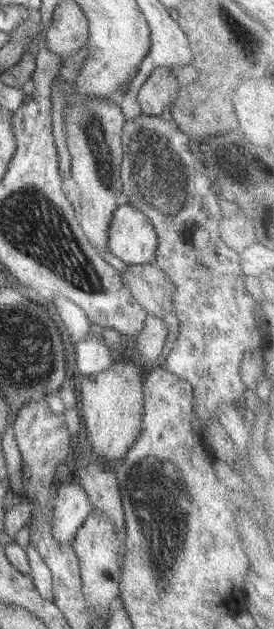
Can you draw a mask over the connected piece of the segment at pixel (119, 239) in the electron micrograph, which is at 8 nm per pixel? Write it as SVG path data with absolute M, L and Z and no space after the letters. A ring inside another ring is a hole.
M123 202L113 213L108 250L128 265L152 263L156 257L158 237L150 219L139 209Z

